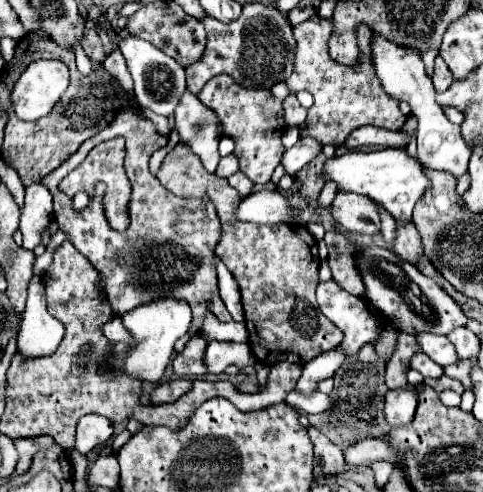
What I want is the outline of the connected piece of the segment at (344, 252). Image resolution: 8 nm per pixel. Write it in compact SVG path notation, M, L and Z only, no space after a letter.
M340 230L326 232L324 242L330 250L328 264L332 268L334 280L354 296L366 298L366 288L362 284L362 278L358 276L358 268L354 268L354 248L358 248L352 240L348 240Z

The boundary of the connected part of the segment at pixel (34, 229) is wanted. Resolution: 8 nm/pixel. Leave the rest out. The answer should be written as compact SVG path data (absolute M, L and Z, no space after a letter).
M42 184L26 188L24 208L20 210L20 232L24 236L22 248L34 250L42 242L42 232L52 222L52 194Z

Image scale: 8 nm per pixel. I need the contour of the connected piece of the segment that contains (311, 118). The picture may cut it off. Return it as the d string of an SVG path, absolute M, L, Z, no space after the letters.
M312 16L310 20L298 24L294 28L296 53L294 72L286 80L292 92L308 90L314 96L314 104L308 108L308 116L304 126L300 126L300 136L310 136L318 140L318 144L342 146L348 134L360 126L372 124L386 130L400 130L406 122L406 116L400 112L398 102L382 90L382 84L372 66L372 32L364 24L358 26L358 42L362 50L362 58L358 66L342 66L328 56L328 38L332 34L332 20L322 20Z

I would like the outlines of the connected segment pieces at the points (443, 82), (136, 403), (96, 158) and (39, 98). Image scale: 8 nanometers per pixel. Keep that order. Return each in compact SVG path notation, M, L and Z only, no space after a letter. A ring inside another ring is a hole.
M438 56L438 58L436 58L436 68L434 68L434 78L432 78L436 92L446 92L446 90L450 88L452 80L454 80L454 78L452 78L450 70L446 68L446 62Z
M64 242L54 252L52 266L42 276L46 296L48 296L48 312L58 318L66 332L58 346L58 350L44 358L24 358L20 352L14 354L8 374L6 374L6 410L2 414L2 434L8 438L34 438L34 436L54 436L56 442L66 450L72 452L76 444L76 424L80 416L84 414L102 414L114 422L122 420L138 420L142 424L154 424L154 426L168 426L168 428L184 428L186 420L190 420L192 412L206 400L214 396L222 396L230 400L238 410L250 412L260 410L270 404L278 404L286 400L286 394L296 386L302 368L298 364L290 362L278 362L270 370L270 376L262 390L256 394L240 394L232 382L204 382L196 380L194 388L172 403L148 404L144 406L140 402L140 380L130 380L130 376L118 374L114 380L108 380L102 374L96 374L94 362L104 356L108 350L110 340L102 334L102 324L112 318L110 306L102 298L102 292L98 288L100 276L94 270L94 266L70 244ZM82 348L88 348L84 362L78 362L78 356Z
M114 138L114 140L108 140L108 142L102 142L98 146L94 146L90 150L90 154L86 156L86 160L74 168L62 182L60 182L60 190L74 198L80 190L88 192L90 196L94 194L94 186L98 182L104 182L106 184L106 192L104 192L104 198L102 198L102 204L104 204L104 212L106 212L106 218L114 230L126 230L128 228L128 202L130 202L130 180L124 172L124 140L122 138Z
M60 60L32 62L12 90L16 116L22 120L38 120L46 116L68 86L68 66Z

